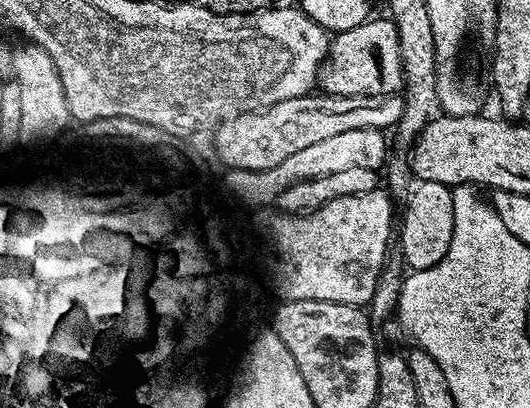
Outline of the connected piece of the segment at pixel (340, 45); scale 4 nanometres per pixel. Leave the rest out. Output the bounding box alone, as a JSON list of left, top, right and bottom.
[318,17,403,97]

